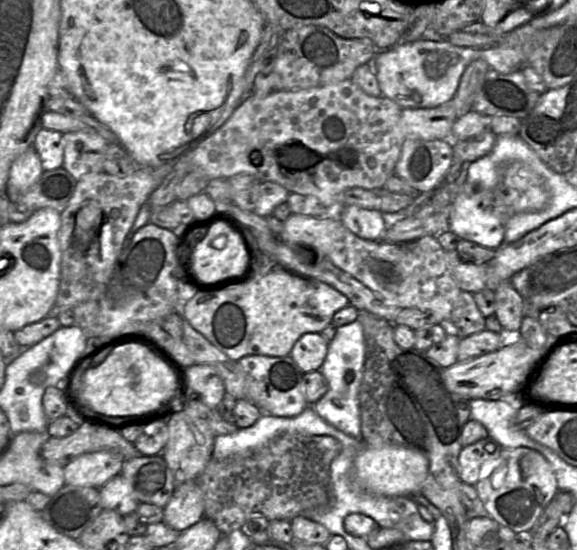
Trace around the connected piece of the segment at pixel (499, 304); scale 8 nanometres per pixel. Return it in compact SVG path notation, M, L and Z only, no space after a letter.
M511 280L496 288L495 301L495 315L501 326L509 331L519 330L524 317L524 299L513 287Z

